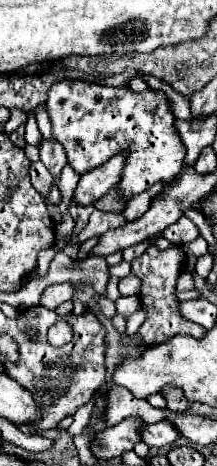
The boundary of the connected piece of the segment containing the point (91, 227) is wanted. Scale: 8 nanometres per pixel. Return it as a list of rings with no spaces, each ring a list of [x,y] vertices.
[[[95,209],[95,211],[91,213],[91,219],[89,219],[87,227],[85,227],[81,233],[77,233],[77,235],[67,235],[67,237],[65,237],[65,243],[73,243],[73,241],[85,243],[87,239],[91,239],[91,237],[95,237],[95,235],[101,235],[103,231],[121,227],[121,225],[125,225],[125,223],[127,223],[127,221],[123,219],[121,213],[103,213],[103,211],[97,211],[97,209]]]

